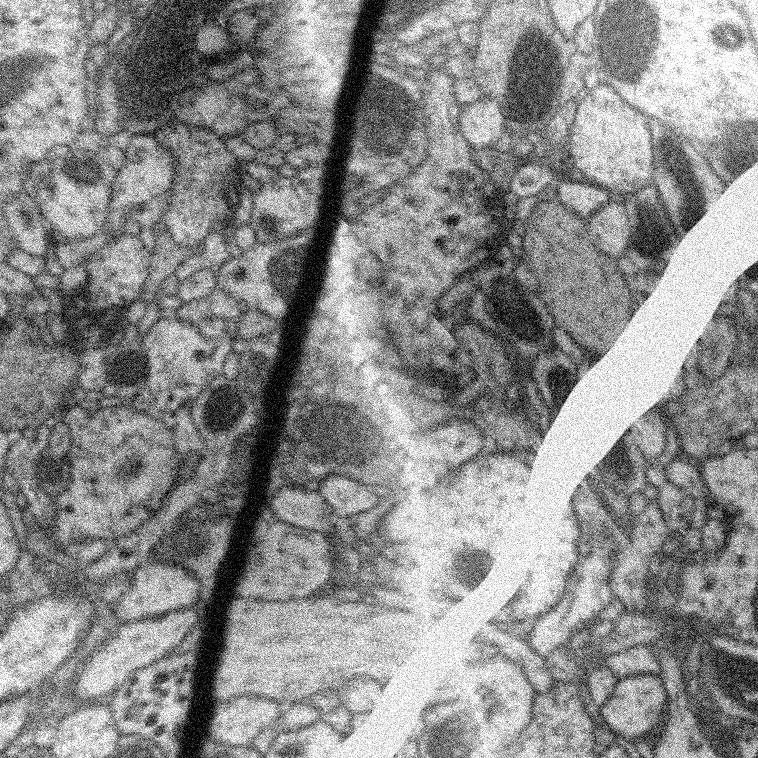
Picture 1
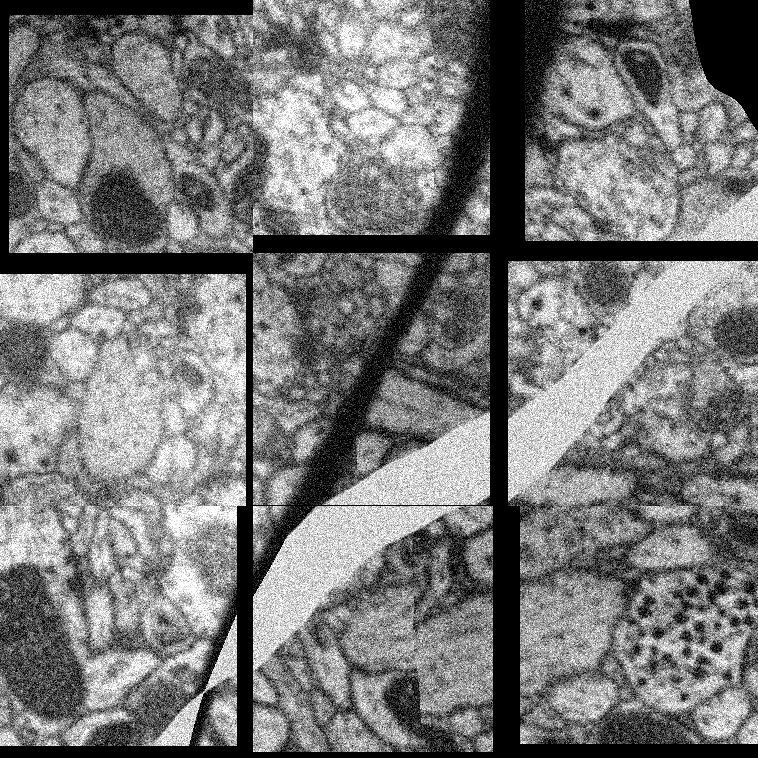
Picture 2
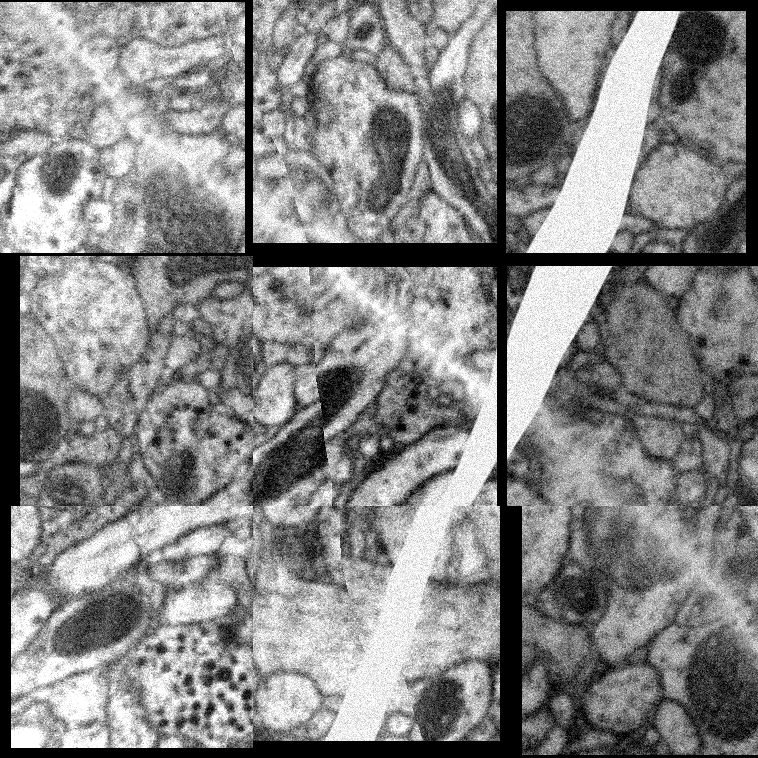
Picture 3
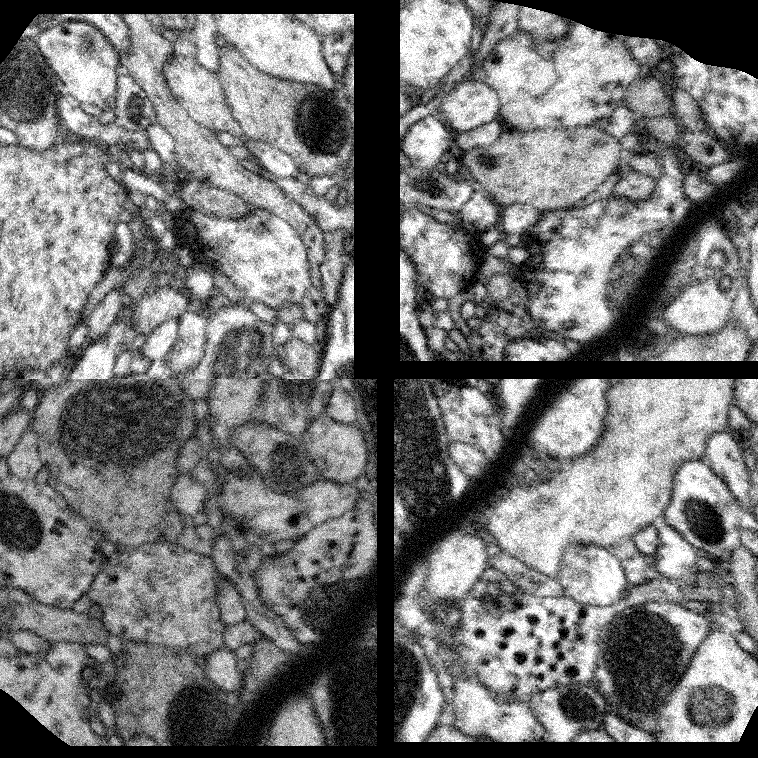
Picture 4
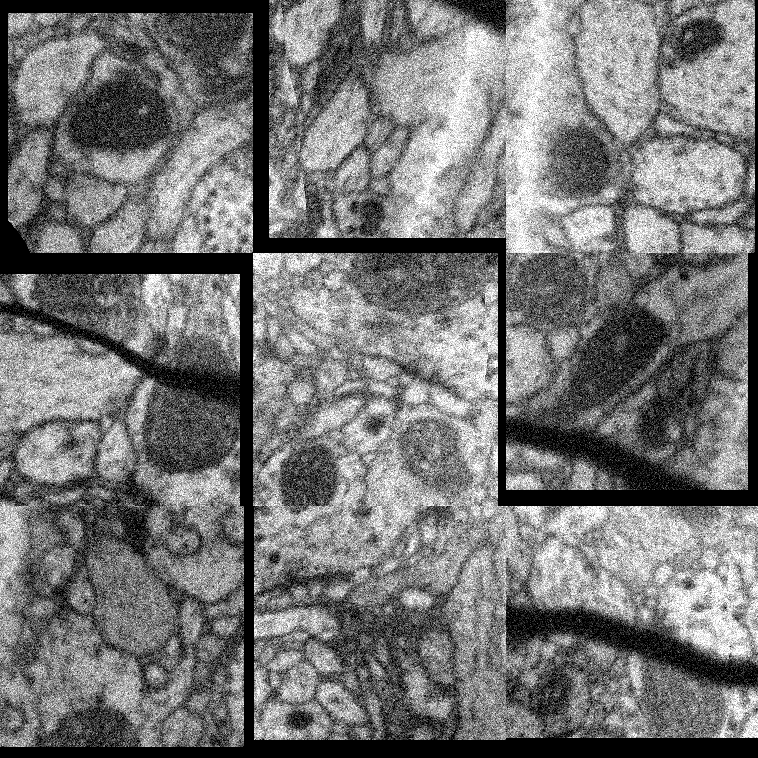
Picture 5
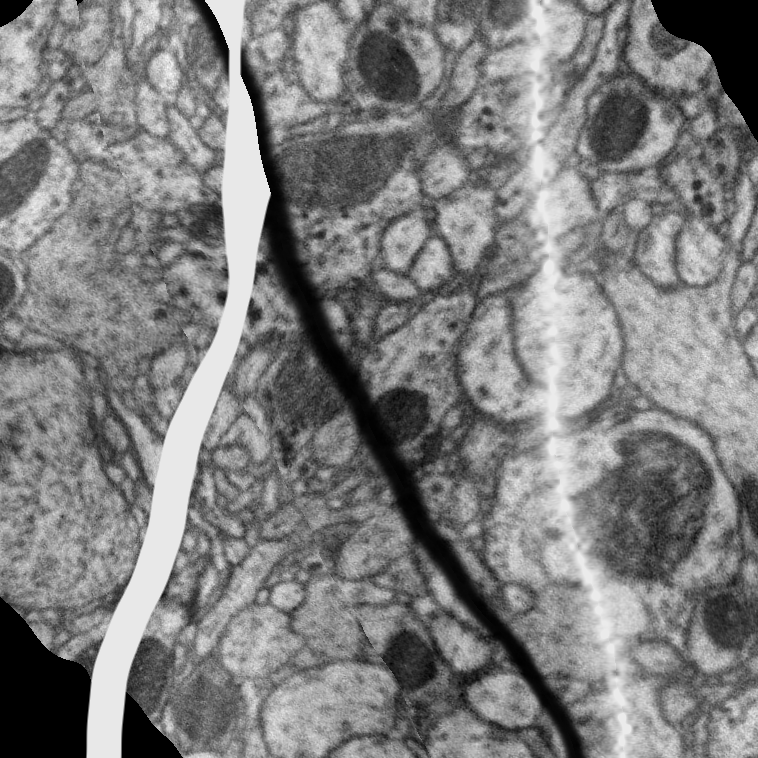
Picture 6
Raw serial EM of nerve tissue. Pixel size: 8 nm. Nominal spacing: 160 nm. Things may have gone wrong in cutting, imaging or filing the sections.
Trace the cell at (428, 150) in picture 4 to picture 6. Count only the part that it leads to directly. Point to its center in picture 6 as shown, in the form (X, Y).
(464, 651)

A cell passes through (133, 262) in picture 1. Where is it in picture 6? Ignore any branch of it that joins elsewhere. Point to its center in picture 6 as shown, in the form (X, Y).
(151, 171)

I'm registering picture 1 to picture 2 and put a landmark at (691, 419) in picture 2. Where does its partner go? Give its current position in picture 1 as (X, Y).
(87, 478)

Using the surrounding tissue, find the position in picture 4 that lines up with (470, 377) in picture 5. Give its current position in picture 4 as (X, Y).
(40, 353)

